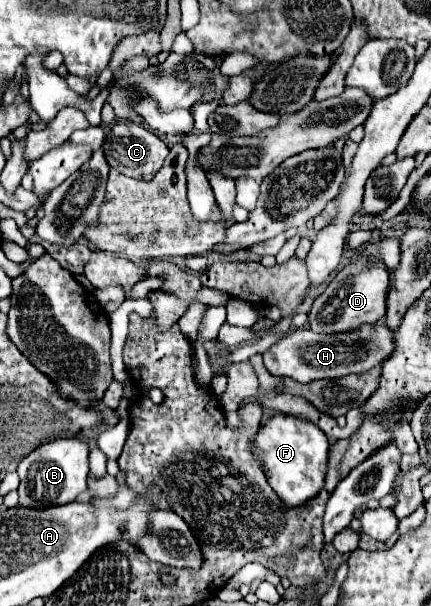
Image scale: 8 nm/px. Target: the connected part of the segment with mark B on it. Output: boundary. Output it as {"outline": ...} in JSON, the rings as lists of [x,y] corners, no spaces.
{"outline":[[[55,439],[51,443],[39,445],[33,453],[29,453],[17,467],[21,477],[19,485],[19,505],[45,509],[55,505],[65,505],[77,501],[79,495],[87,493],[87,473],[89,473],[89,445],[79,439]]]}

